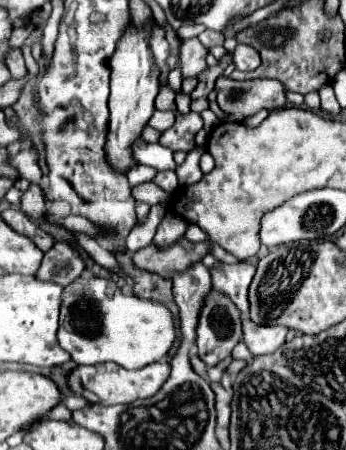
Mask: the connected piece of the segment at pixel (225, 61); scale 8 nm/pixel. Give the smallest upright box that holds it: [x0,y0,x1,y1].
[191,53,231,97]

